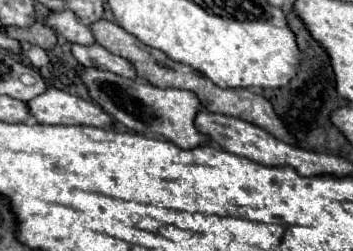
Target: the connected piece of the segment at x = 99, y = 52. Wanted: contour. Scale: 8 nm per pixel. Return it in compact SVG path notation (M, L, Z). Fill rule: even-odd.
M75 43L75 45L71 45L71 53L83 67L107 69L115 75L121 75L121 77L127 77L127 79L137 79L135 69L127 59L109 53L105 47L97 45L97 43L93 43L93 45L77 45Z

